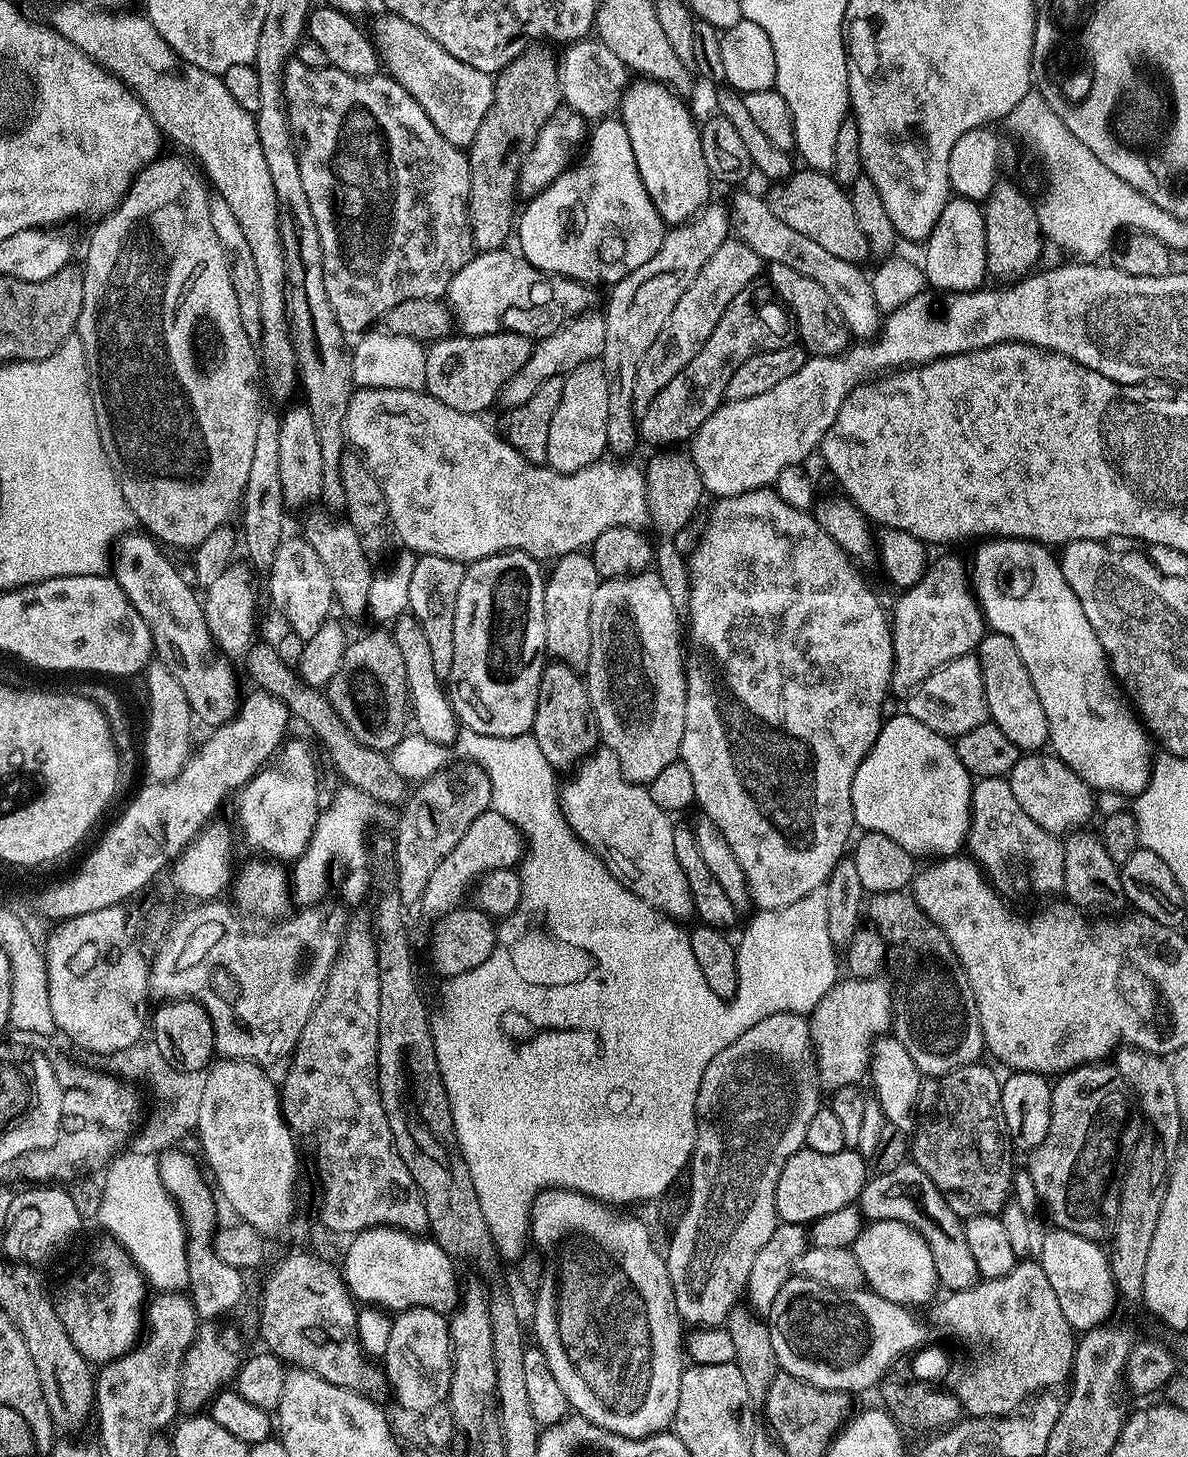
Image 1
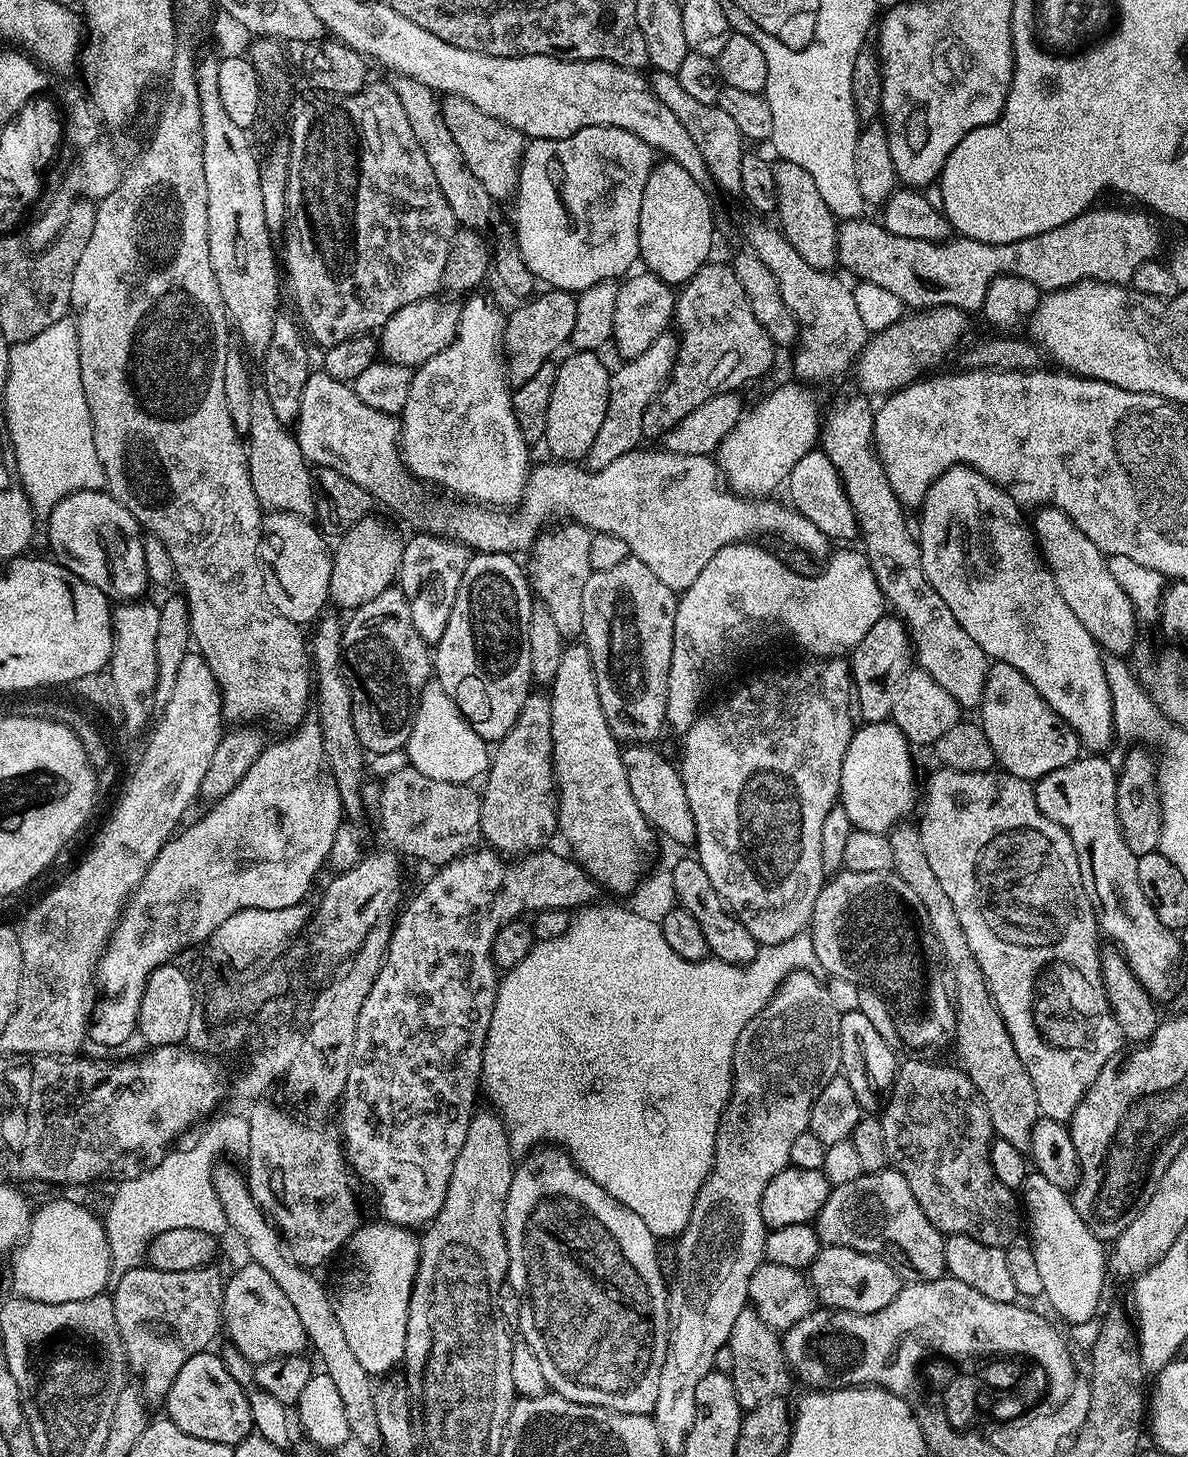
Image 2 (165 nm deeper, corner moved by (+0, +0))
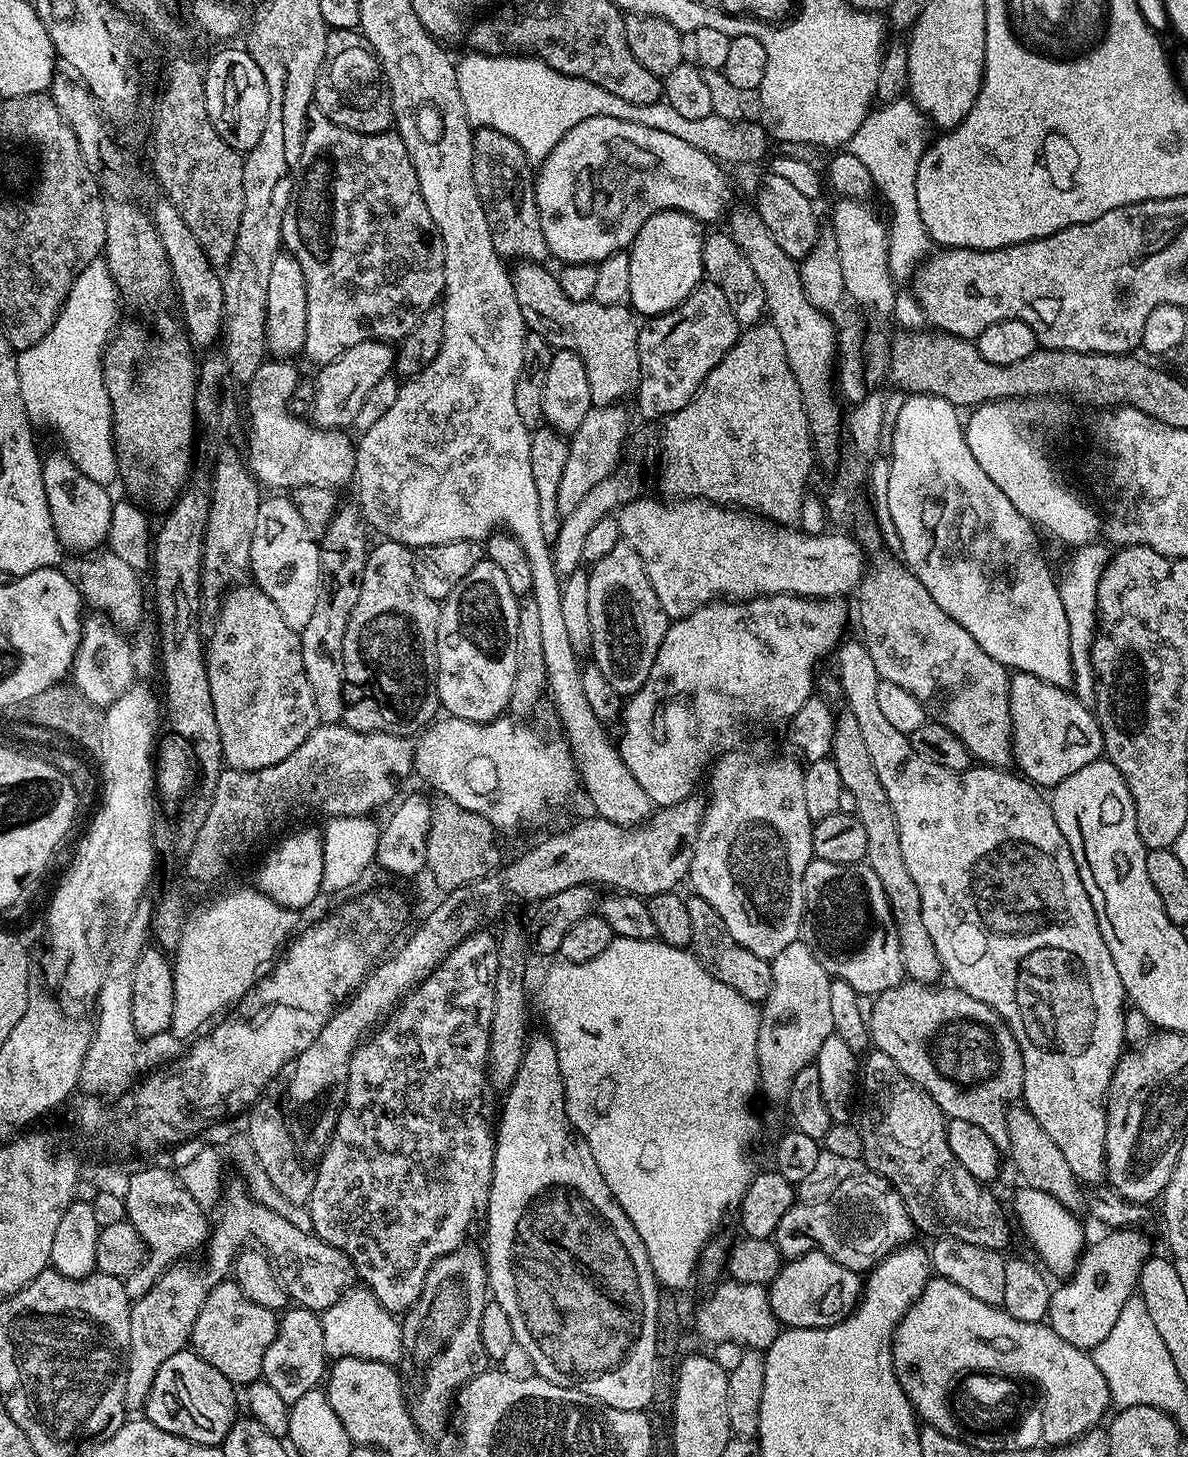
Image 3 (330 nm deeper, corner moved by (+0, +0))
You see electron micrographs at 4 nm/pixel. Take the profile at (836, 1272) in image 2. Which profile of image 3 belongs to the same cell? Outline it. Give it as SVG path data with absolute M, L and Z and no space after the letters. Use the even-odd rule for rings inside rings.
M808 1252L796 1260L787 1261L772 1283L767 1285L767 1290L770 1310L774 1310L776 1319L784 1328L829 1328L855 1312L862 1295L862 1276L846 1266L838 1266L838 1262L826 1258L826 1254Z

